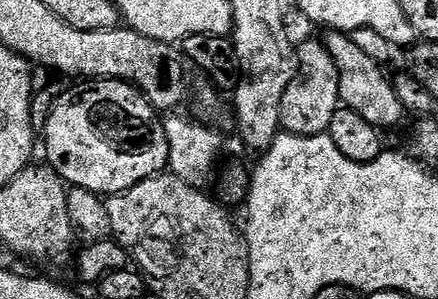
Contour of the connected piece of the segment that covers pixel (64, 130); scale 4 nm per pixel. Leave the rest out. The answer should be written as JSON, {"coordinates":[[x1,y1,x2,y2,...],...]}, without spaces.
{"coordinates":[[84,83,77,85,80,86,78,86,77,89,70,90,69,93,68,90,61,92,60,98,56,101,54,111,50,111,50,119,46,123,46,127,42,130,42,149,44,145,44,153,46,156,48,156,47,164,62,178,62,180,64,180,65,183,67,183,69,186,78,189,85,189,86,191,90,191,91,193,95,193,97,195,111,195,113,193,125,193,126,191,130,191,138,183,142,183,151,177,158,177,161,173,168,169,168,156,170,155,170,147,168,146,166,131,164,129,151,136,151,140,148,142,142,143,142,147,126,147,125,144,119,144,118,139,106,139,106,135,102,135,101,132,99,132,97,128,94,127,94,117,97,116,98,113,98,105,96,109,96,93,93,90,95,88]]}

